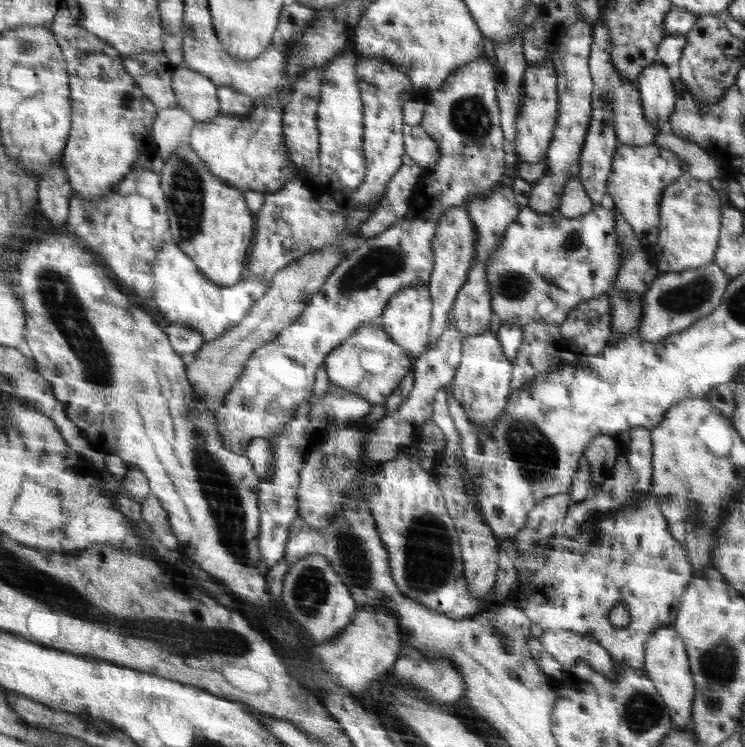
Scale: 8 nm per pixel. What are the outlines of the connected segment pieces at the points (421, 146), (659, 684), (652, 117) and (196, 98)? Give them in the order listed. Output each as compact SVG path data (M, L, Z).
M421 125L404 126L404 145L405 153L410 156L415 163L423 167L430 167L436 164L436 160L440 158L438 151L438 143L428 135Z
M673 623L658 628L650 634L645 648L645 671L661 693L669 713L672 714L673 730L684 730L692 725L693 704L696 701L696 682L693 680L685 641L678 636Z
M662 63L646 66L636 83L641 91L642 108L650 123L662 128L676 110L677 96L672 84L674 72Z
M180 64L172 76L172 89L179 104L196 123L210 121L219 113L217 86L208 77Z

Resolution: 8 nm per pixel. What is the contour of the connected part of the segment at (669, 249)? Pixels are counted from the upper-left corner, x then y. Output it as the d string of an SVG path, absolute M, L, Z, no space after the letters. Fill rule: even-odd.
M688 172L670 183L670 192L661 202L660 238L656 239L655 265L660 273L680 272L712 263L720 244L725 202L708 181L691 177Z

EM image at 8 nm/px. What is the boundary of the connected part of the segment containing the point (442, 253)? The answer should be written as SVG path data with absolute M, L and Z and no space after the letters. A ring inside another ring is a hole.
M450 207L444 217L438 222L432 248L436 256L432 279L429 281L429 290L433 298L432 332L429 348L436 348L436 342L444 331L448 330L450 310L457 300L458 292L464 287L468 279L470 267L473 265L473 245L477 244L476 226L470 220L464 207Z

